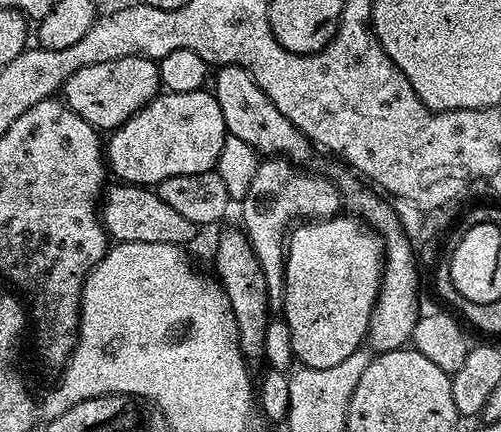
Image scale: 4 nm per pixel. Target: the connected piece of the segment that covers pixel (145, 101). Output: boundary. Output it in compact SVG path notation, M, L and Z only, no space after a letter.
M120 57L116 61L104 61L104 65L88 65L88 69L80 69L68 77L64 88L64 102L71 111L74 111L84 121L88 121L99 132L109 133L119 127L124 121L128 121L144 105L148 105L160 94L162 82L158 72L158 64L155 60L136 57Z

